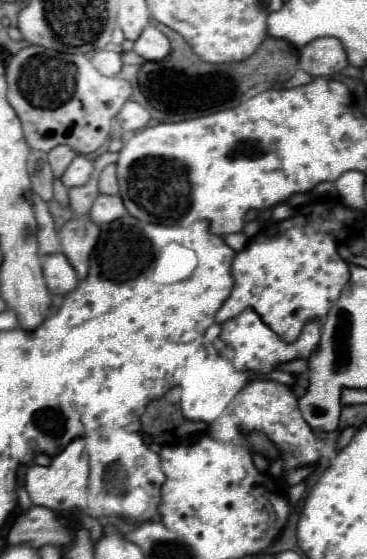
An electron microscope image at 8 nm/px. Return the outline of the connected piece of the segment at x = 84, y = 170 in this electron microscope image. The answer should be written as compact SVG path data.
M78 154L78 156L72 160L72 164L68 166L68 170L64 172L62 184L68 186L68 188L72 188L72 186L84 186L84 184L88 182L88 178L92 176L92 168L94 168L92 162L90 162L86 156Z

